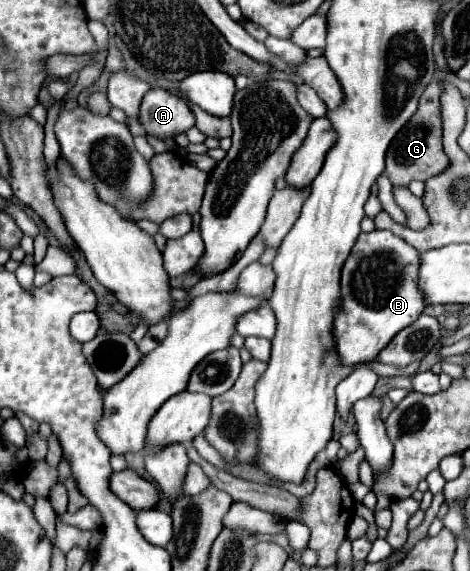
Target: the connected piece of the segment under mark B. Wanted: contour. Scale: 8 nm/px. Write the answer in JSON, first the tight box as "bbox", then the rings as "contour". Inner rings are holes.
{"bbox":[334,230,428,364],"contour":[[[388,230],[360,234],[342,270],[342,310],[334,320],[334,340],[342,364],[376,360],[378,352],[428,306],[418,288],[418,250]]]}

